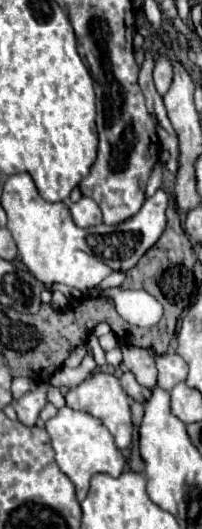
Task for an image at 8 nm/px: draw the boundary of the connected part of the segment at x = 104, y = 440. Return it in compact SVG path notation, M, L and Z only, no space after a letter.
M62 407L54 419L46 421L46 431L52 439L52 447L56 453L58 467L76 485L78 501L84 501L92 475L106 473L106 475L116 477L122 473L124 457L122 457L120 449L114 445L114 439L108 433L108 429L96 417L92 417L84 411L74 411L70 407Z

